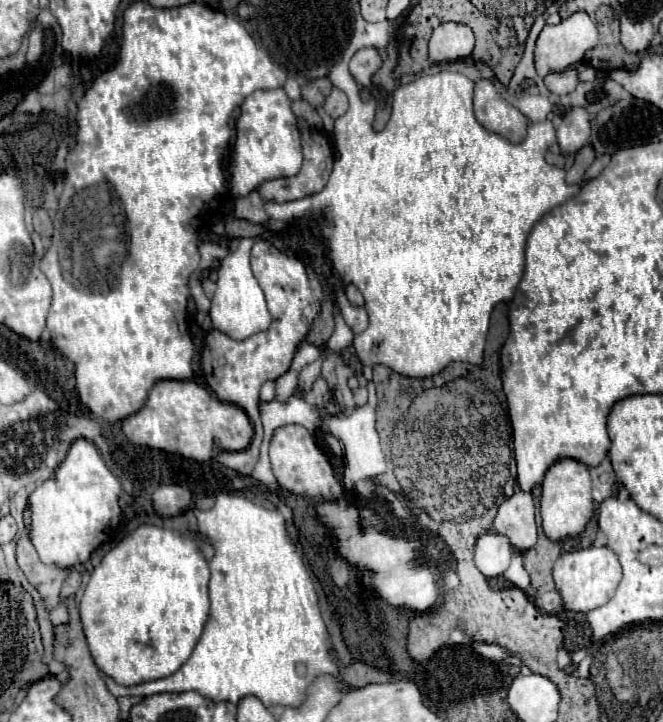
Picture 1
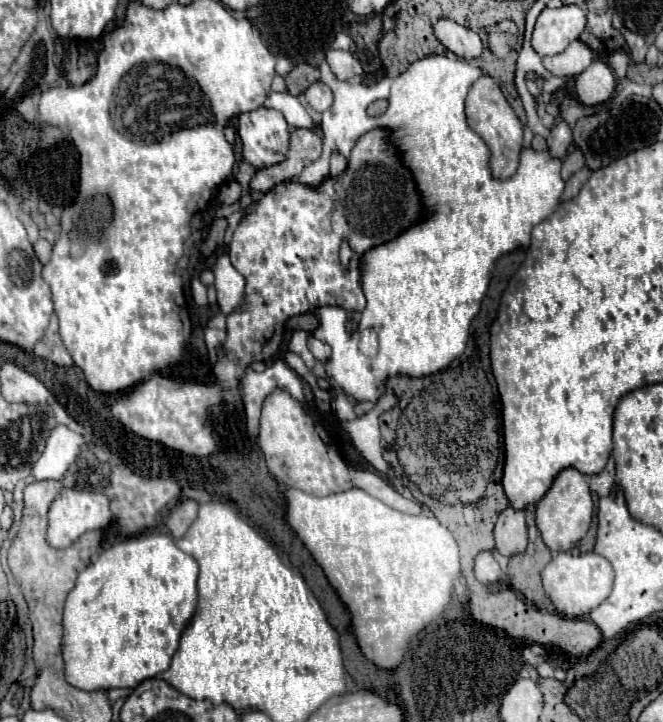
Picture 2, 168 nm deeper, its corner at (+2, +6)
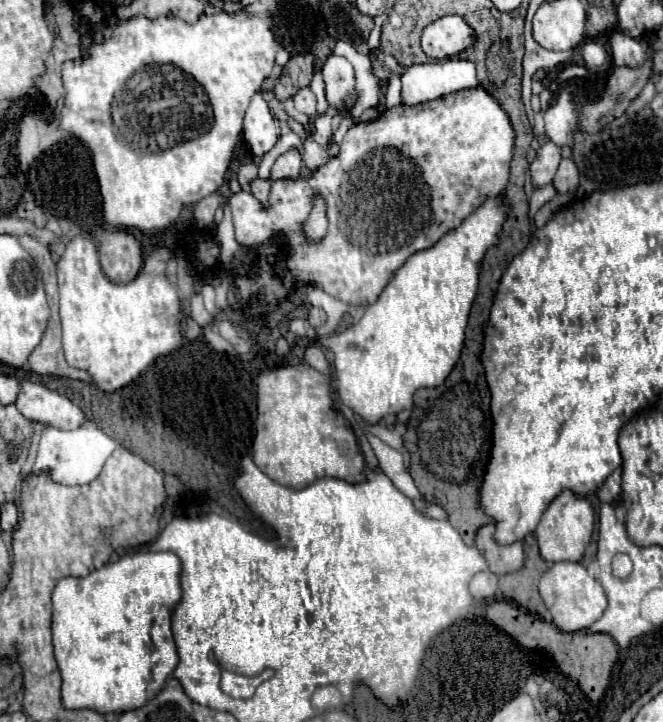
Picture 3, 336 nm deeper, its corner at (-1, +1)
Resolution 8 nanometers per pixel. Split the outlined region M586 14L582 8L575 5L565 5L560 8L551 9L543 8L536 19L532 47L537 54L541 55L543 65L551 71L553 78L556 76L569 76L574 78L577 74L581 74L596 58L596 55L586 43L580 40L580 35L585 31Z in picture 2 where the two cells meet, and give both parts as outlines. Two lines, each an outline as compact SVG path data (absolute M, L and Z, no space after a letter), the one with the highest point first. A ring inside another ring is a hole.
M575 5L543 8L536 19L532 47L541 57L560 54L585 31L586 14Z
M577 39L560 54L542 57L542 60L543 65L548 68L548 71L551 71L553 78L569 76L569 79L572 79L589 67L595 58L596 55L591 48Z

